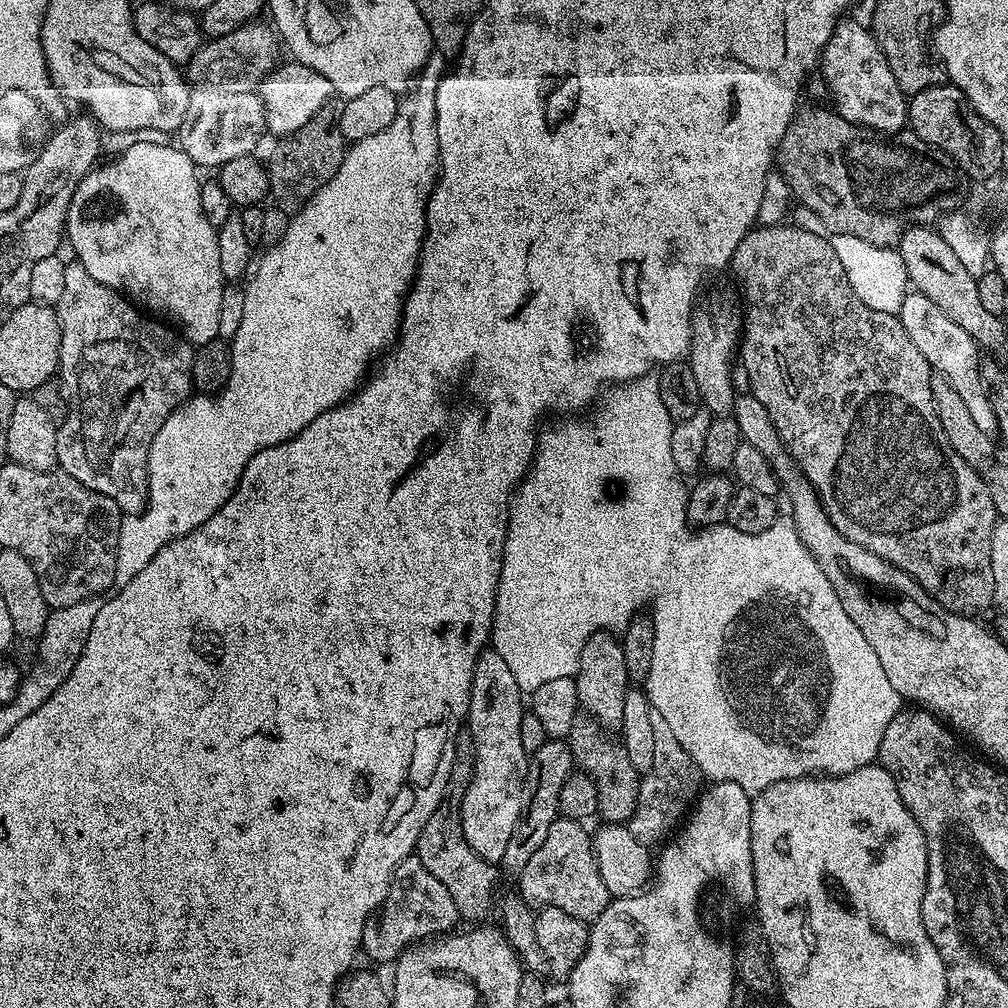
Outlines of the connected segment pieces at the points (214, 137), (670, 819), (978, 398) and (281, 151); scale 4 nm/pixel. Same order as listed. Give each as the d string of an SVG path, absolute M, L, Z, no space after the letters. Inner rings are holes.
M200 86L191 91L190 103L182 126L177 128L176 138L180 150L198 168L215 169L235 158L251 155L266 129L264 103L255 91L238 93Z
M652 711L650 723L654 729L654 762L650 770L641 775L636 809L626 821L626 827L630 830L630 834L634 834L634 838L638 838L638 842L656 846L665 838L671 837L677 825L685 819L686 813L693 807L694 801L702 791L702 777L690 754L682 750L682 742L674 738L666 718Z
M915 290L909 291L905 296L902 310L898 315L906 334L910 334L910 342L918 346L918 354L926 358L933 373L946 378L946 382L954 386L958 398L962 398L966 410L970 410L970 415L974 417L974 422L981 430L989 434L995 433L996 415L988 397L988 387L984 385L984 379L980 373L982 352L974 342L974 338L970 338L970 334L966 334L966 330L962 330L958 322L946 318L946 314L942 314L942 310L938 310L938 306L934 306L934 302L926 298L926 294Z
M335 107L323 108L302 130L294 130L290 135L275 141L276 149L272 157L266 160L268 170L268 191L270 200L273 200L282 211L295 214L304 207L304 201L309 200L315 192L338 170L346 151L346 141L342 130L338 112Z

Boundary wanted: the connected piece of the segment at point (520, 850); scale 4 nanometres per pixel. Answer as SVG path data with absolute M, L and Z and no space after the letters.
M549 738L529 755L528 773L524 775L524 808L520 811L520 817L514 826L514 834L510 834L506 854L502 854L498 862L499 867L504 867L512 878L519 877L520 872L526 870L526 862L530 862L532 855L538 851L538 846L542 846L550 826L558 819L558 794L562 794L562 782L566 782L573 770L572 752L564 740Z

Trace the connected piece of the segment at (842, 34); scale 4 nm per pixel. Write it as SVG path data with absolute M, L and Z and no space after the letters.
M841 19L836 25L830 42L826 42L824 53L820 56L818 65L819 75L826 82L828 95L836 104L835 111L840 113L852 124L859 124L861 128L870 128L881 134L895 134L905 131L908 122L908 100L903 90L894 82L894 74L890 74L890 66L873 36L871 27L859 24L856 20Z

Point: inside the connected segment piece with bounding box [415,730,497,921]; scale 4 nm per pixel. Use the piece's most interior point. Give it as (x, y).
(442, 848)

